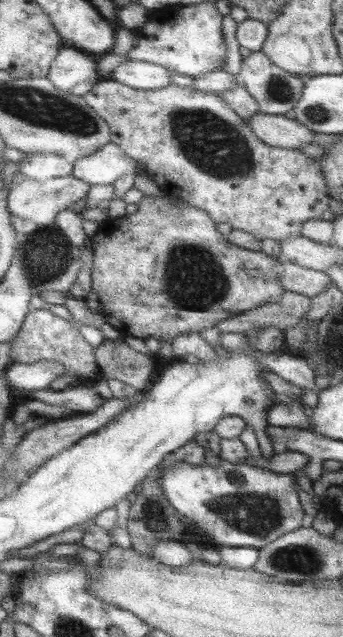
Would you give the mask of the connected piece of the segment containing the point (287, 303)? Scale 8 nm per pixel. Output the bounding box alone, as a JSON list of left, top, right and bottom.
[214,291,310,334]

